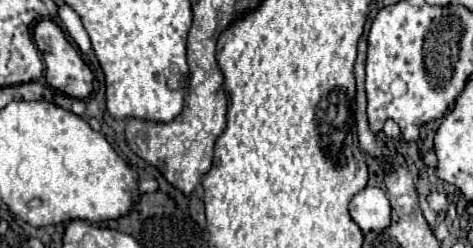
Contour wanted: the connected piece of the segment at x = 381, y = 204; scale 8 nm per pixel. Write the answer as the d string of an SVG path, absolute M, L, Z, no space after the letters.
M367 186L355 194L349 204L349 212L363 232L379 232L391 224L389 198L377 186Z

